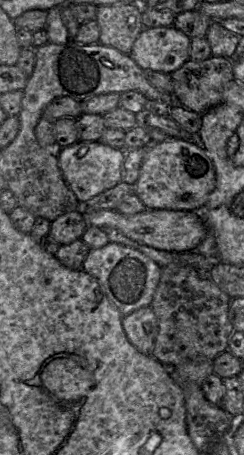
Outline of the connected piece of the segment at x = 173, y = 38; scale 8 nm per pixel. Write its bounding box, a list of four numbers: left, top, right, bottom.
[130,26,191,74]

